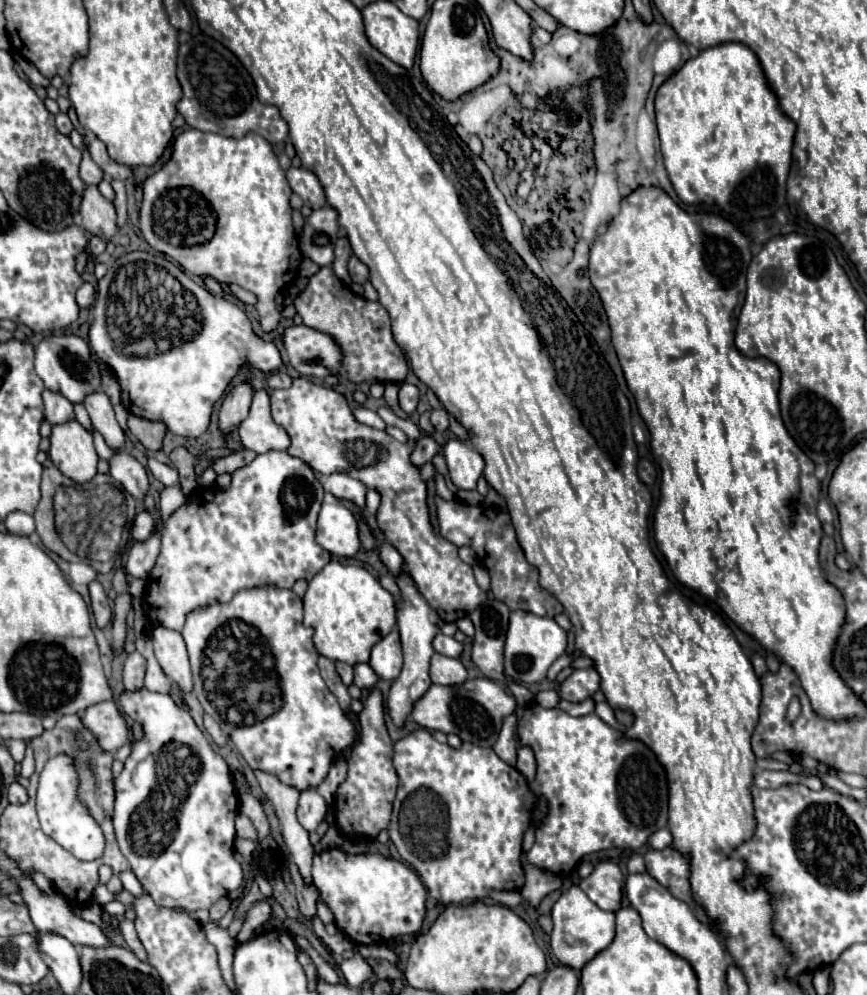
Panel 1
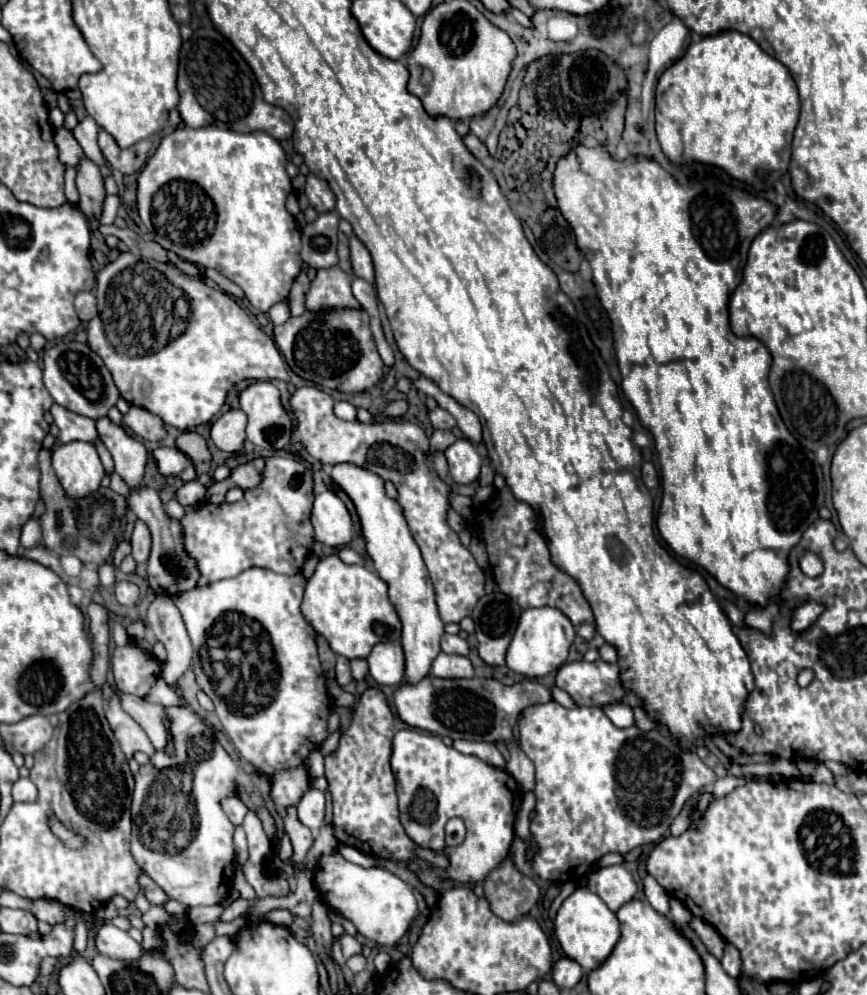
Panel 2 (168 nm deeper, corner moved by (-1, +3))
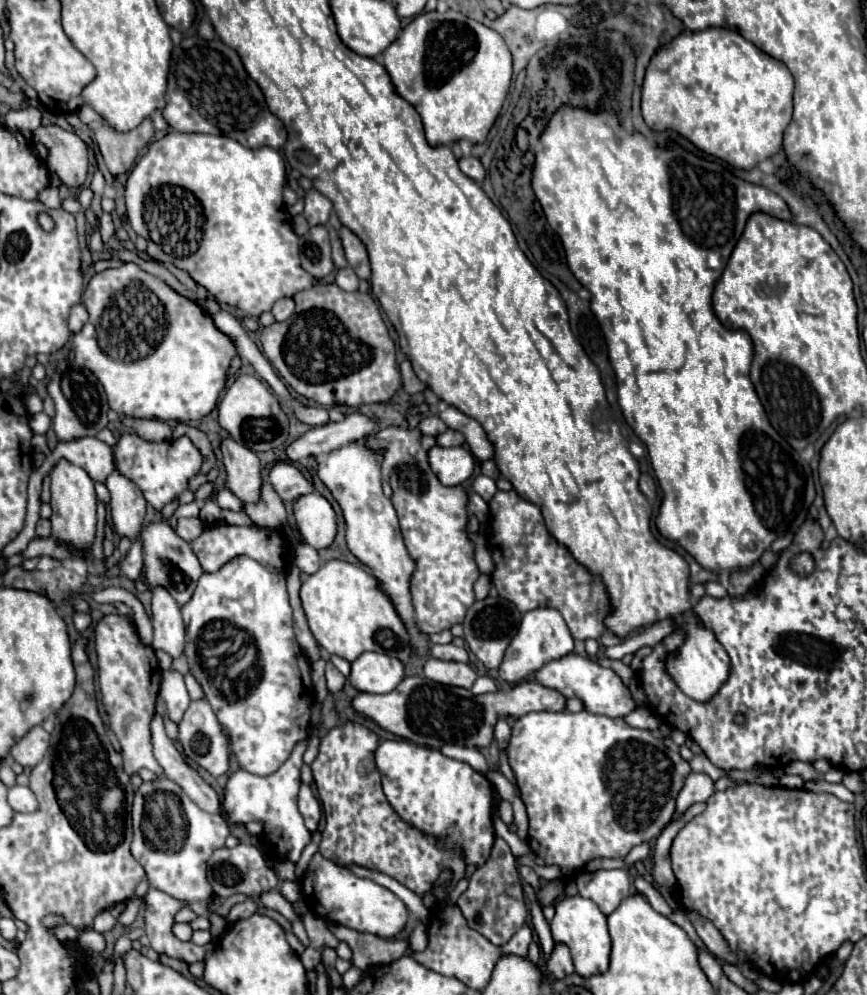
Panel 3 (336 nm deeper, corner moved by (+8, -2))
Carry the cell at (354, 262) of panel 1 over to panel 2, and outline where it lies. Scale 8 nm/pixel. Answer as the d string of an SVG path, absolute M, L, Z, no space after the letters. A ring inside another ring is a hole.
M351 236L349 242L351 242L351 264L353 264L355 276L363 278L367 282L375 282L375 278L373 278L373 262L371 262L369 250L365 248L365 244L357 236Z

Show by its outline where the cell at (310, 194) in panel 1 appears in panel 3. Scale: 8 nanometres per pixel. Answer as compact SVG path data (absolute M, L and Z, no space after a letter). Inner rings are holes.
M310 189L304 197L304 217L308 219L310 225L324 225L330 217L332 203L328 197L320 195L316 189Z

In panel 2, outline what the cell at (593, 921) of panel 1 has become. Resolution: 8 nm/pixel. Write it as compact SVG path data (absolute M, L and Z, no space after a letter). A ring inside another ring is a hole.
M577 888L559 908L555 918L555 936L565 952L565 956L577 960L585 972L601 966L619 940L619 920L605 906L605 902L587 888Z

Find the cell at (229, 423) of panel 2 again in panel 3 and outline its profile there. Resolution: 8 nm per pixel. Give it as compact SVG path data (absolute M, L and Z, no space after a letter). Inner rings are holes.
M226 439L220 441L222 463L228 473L228 487L240 501L256 501L260 495L260 461L248 447Z

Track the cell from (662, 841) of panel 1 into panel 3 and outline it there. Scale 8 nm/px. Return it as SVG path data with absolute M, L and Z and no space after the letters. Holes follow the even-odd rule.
M692 773L688 775L678 799L676 799L676 811L678 815L684 815L686 809L698 801L706 801L714 793L712 779L704 773Z

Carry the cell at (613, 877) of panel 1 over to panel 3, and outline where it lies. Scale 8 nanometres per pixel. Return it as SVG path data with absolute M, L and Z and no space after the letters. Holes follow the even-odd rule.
M622 869L582 873L576 877L576 885L580 895L594 901L604 915L610 915L630 895L630 879Z

